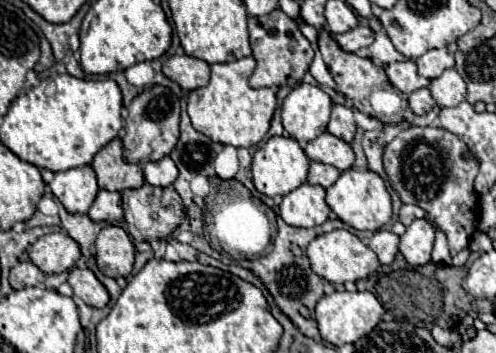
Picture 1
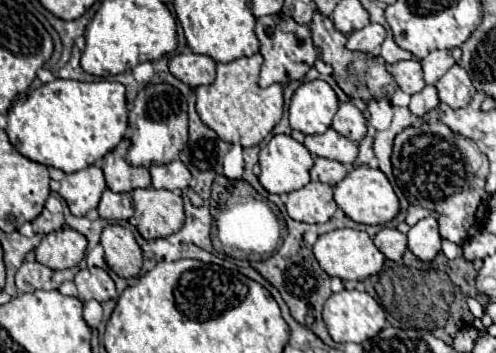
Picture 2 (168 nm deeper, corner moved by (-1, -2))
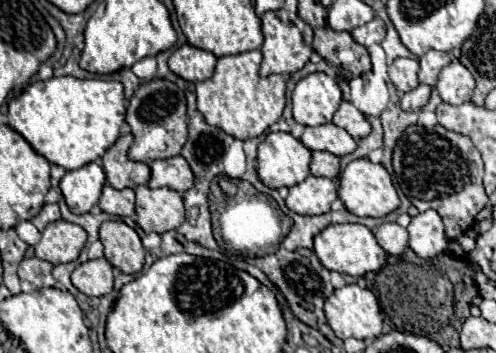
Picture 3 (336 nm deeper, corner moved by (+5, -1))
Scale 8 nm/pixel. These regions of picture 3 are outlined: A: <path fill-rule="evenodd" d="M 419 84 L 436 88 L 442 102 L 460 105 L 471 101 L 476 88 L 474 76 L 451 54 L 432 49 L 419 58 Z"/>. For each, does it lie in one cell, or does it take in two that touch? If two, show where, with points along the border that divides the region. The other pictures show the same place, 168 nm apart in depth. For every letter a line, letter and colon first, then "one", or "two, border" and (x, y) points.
A: two, border (453, 57), (439, 72), (435, 87)

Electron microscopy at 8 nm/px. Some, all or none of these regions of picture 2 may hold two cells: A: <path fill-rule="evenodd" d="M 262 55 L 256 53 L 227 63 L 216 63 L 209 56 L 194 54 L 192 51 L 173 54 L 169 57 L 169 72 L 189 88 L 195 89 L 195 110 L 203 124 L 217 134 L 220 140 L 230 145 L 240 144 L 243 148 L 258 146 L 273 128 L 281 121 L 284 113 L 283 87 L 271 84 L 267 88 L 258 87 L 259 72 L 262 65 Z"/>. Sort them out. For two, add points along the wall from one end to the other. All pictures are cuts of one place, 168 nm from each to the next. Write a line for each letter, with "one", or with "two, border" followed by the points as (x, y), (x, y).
A: two, border (217, 63), (214, 68), (215, 76), (212, 81), (194, 88)

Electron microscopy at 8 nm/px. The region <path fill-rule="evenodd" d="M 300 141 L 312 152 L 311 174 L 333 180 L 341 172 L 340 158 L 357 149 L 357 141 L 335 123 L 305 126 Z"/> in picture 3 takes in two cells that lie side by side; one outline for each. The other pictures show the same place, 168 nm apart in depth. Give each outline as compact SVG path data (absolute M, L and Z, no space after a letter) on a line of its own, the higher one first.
M326 123L317 127L305 126L300 141L311 152L329 151L338 158L357 149L357 141L348 134L348 131L335 123Z
M313 151L310 172L314 176L334 180L341 172L339 163L340 158L329 151Z

